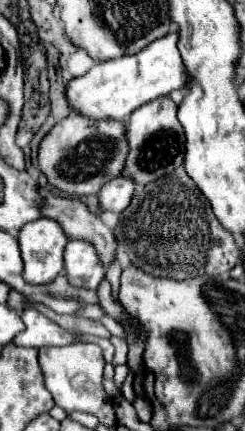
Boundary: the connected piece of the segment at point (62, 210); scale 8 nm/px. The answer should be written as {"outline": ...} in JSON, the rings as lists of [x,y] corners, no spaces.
{"outline":[[[40,191],[44,201],[44,217],[50,217],[58,221],[62,231],[66,233],[68,239],[78,239],[78,241],[88,241],[94,245],[98,259],[104,269],[108,269],[116,261],[116,239],[112,231],[100,221],[98,215],[90,213],[84,203],[66,199],[66,197],[54,197],[50,193]]]}

